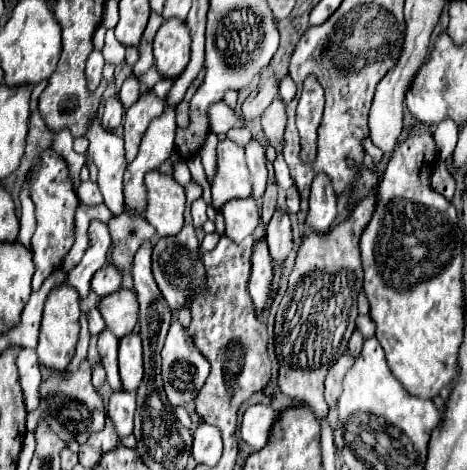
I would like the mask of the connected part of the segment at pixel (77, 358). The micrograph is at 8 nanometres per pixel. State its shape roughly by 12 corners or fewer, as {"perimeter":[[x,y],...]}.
{"perimeter":[[86,314],[80,316],[80,338],[76,354],[68,364],[68,370],[76,370],[78,362],[86,358],[88,326]]}

